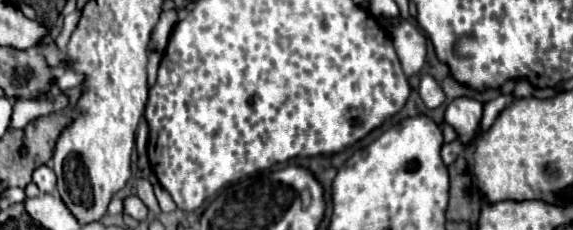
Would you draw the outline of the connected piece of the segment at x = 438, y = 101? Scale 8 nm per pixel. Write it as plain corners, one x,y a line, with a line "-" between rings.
423,76
421,78
421,86
419,86
419,94
425,102
427,108
435,110
445,102
445,92
441,90
441,86
431,78
431,76

